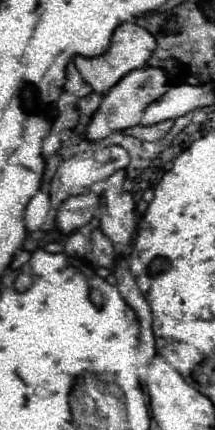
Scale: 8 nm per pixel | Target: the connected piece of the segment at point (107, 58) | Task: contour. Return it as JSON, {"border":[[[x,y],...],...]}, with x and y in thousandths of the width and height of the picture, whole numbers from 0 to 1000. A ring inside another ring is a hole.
{"border":[[[591,49],[572,58],[553,58],[526,77],[526,95],[516,95],[516,109],[479,123],[479,128],[451,128],[451,133],[386,133],[386,128],[349,128],[340,133],[340,147],[358,151],[386,188],[433,207],[433,212],[460,212],[460,216],[488,216],[507,212],[563,179],[581,179],[591,170],[628,165],[628,160],[665,160],[702,119],[721,109],[721,95],[712,86],[651,63],[628,51]]]}

